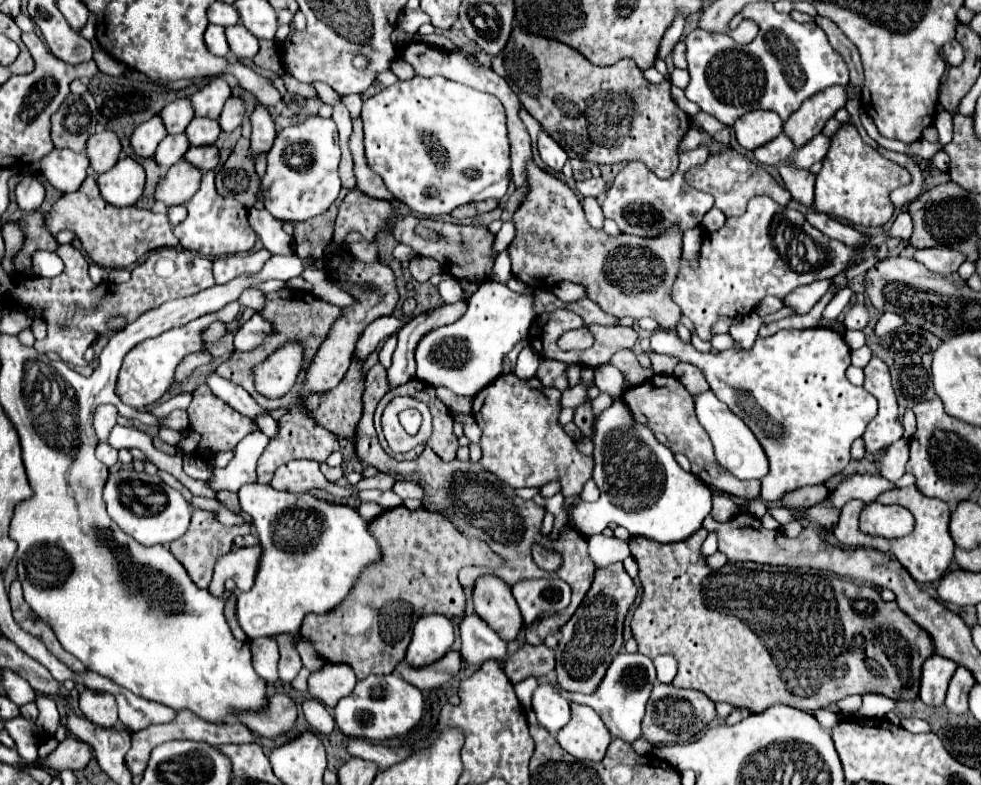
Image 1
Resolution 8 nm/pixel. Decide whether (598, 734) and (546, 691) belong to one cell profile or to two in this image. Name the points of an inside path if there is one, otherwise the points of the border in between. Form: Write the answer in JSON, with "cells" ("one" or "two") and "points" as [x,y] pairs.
{"cells":"two","points":[[555,736],[558,734],[558,731],[560,731],[562,727],[565,727],[566,723],[571,719],[571,702]]}

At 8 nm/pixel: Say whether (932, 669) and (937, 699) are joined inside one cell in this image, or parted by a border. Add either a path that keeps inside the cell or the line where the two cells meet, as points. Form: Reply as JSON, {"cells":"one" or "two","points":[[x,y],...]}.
{"cells":"one","points":[[942,684]]}

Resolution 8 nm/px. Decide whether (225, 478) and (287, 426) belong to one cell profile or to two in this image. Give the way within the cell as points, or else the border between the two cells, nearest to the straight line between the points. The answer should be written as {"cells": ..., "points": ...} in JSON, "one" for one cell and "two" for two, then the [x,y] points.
{"cells":"two","points":[[257,482],[257,462],[258,459],[262,456],[264,449],[266,449],[266,447],[268,446],[270,438]]}

